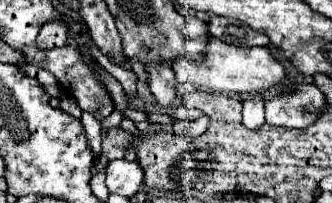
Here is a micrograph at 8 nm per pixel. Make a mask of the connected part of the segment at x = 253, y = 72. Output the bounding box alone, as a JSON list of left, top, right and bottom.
[172,38,286,94]

